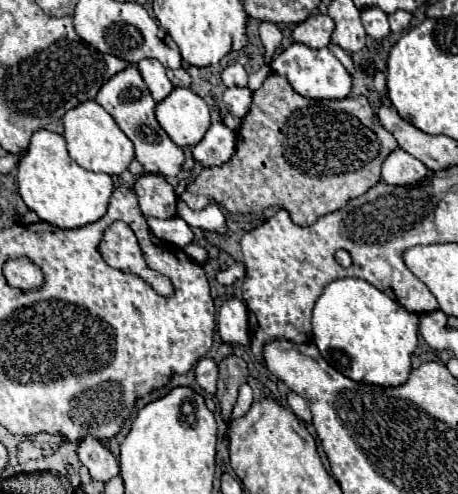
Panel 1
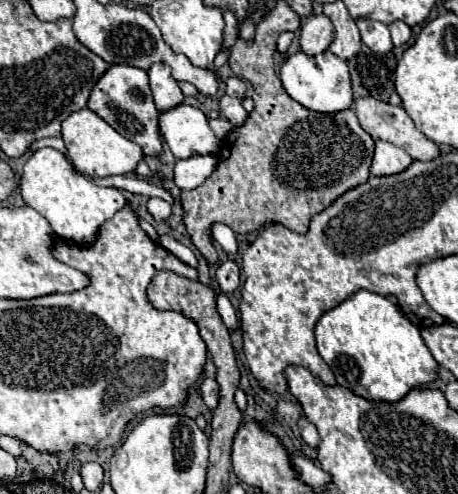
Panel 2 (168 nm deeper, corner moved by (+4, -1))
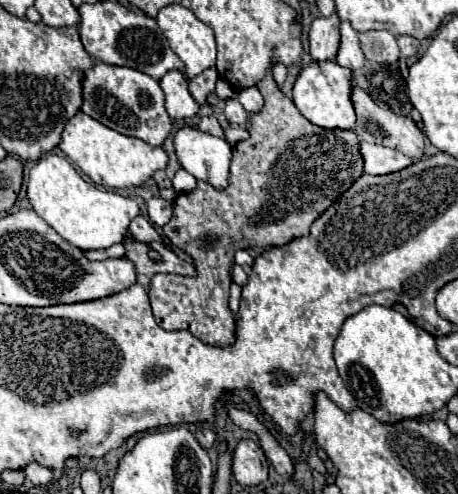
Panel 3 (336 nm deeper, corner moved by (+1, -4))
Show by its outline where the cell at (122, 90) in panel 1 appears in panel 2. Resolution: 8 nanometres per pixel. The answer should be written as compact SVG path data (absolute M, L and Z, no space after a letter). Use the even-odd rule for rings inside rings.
M111 65L97 85L91 91L87 107L97 113L103 121L107 121L117 133L127 137L129 141L141 145L145 155L161 153L161 133L159 133L159 111L155 109L153 95L149 89L149 75L143 69L129 67L129 65Z

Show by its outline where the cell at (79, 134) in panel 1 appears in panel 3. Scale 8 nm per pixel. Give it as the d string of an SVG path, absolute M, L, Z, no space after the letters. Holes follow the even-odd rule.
M84 112L68 120L58 146L74 164L80 166L96 184L104 188L132 188L144 184L156 170L164 170L168 156L160 146L150 146L138 138L130 138L110 130Z

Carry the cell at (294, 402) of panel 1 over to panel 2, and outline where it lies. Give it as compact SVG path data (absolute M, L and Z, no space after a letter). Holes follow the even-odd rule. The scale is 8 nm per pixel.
M305 417L299 419L299 431L301 431L303 441L305 441L311 449L317 449L317 445L319 445L319 433L317 433L317 429L315 429Z

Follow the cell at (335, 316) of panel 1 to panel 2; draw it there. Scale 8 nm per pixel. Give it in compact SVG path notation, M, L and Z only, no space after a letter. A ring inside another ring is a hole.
M365 289L357 291L353 297L349 297L335 309L323 313L323 317L317 321L315 337L317 337L319 355L325 359L325 363L337 377L337 383L363 399L397 403L411 389L431 387L439 379L439 363L433 359L431 351L427 349L425 341L421 339L419 329L401 313L401 309L397 305L393 305L383 295L371 293Z

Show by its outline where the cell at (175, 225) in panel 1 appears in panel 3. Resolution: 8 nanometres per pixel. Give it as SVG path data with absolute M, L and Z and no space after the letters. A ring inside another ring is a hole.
M46 154L42 156L28 174L28 200L32 208L72 246L80 250L94 248L110 248L112 244L122 242L126 236L128 224L138 216L138 204L120 196L112 190L100 190L82 180L82 176L72 168L72 164L58 156Z

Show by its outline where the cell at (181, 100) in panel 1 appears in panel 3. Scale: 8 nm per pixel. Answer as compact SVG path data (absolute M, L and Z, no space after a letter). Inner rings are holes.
M182 126L174 134L178 162L196 180L206 180L216 188L224 188L230 168L232 146L196 126Z

